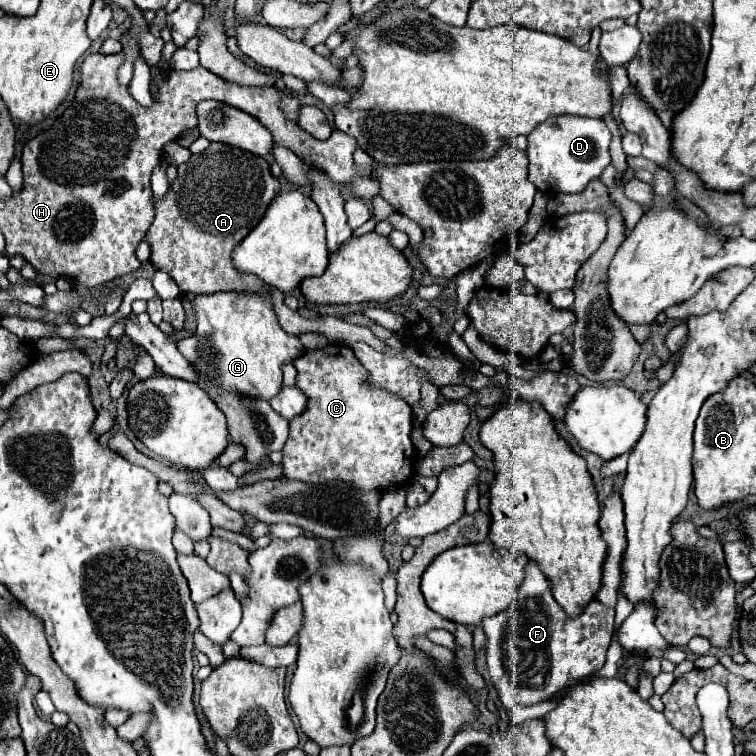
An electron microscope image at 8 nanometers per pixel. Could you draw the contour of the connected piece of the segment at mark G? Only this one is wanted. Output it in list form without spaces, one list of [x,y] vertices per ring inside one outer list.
[[[212,293],[192,299],[198,329],[192,337],[178,341],[180,353],[208,383],[224,385],[228,391],[270,399],[282,387],[280,365],[302,355],[298,337],[286,335],[274,313],[270,293]]]

